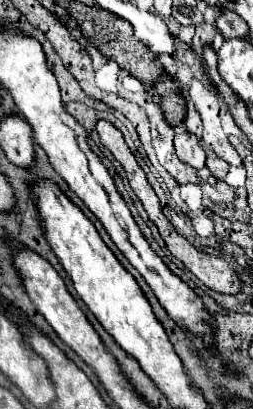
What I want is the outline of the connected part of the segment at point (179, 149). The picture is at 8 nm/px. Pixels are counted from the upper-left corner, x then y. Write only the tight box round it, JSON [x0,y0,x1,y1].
[175,131,205,169]

